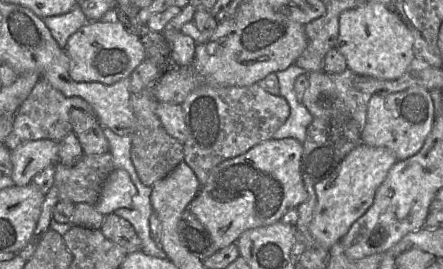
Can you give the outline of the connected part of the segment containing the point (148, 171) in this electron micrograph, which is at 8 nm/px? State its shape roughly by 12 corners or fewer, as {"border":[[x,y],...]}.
{"border":[[151,87],[131,93],[131,159],[150,187],[184,160],[155,113]]}

